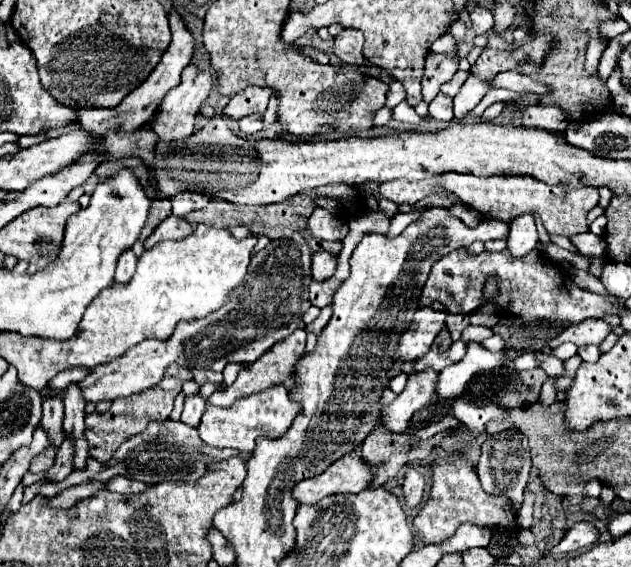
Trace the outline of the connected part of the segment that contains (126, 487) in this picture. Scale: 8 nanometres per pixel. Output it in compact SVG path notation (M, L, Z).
M116 476L108 482L108 490L118 492L118 494L136 494L136 492L144 492L146 488L148 488L148 484L140 484L136 480L128 480L124 476Z

